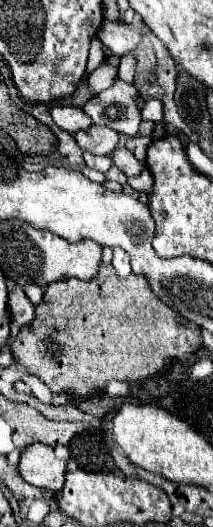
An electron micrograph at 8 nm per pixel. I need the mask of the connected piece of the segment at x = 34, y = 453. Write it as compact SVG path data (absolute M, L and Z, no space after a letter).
M36 441L22 449L18 471L26 483L58 493L64 485L66 461L56 459L52 447Z

